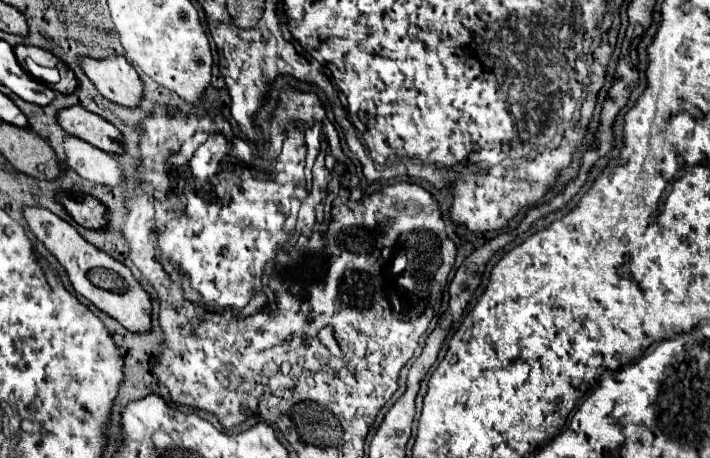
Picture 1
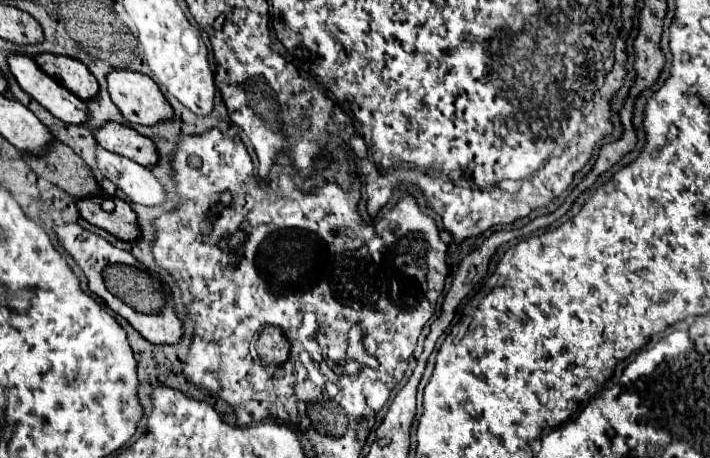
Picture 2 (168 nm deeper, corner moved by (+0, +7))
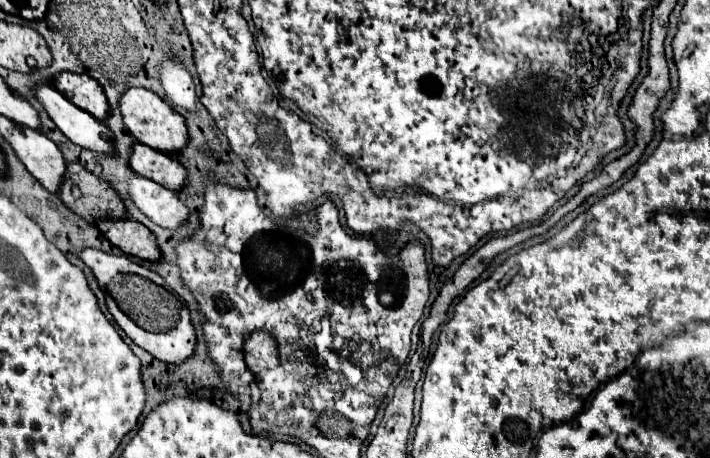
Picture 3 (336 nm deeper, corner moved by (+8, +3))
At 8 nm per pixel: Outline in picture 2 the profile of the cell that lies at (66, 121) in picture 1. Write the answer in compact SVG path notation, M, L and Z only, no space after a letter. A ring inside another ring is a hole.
M110 121L102 129L96 131L96 139L104 149L108 149L116 155L128 157L144 167L158 163L156 145L148 137L140 135L138 131L134 131L126 125Z

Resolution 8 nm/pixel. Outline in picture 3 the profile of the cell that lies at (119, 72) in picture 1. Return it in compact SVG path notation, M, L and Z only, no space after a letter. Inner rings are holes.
M130 87L124 95L120 95L118 105L120 105L124 125L140 143L164 153L176 153L186 145L188 133L186 133L184 117L176 113L168 103L164 103L164 99L160 99L156 93L142 87Z

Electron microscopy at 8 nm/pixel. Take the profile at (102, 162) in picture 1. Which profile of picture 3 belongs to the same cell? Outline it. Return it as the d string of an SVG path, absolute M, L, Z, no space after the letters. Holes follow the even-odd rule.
M132 175L128 181L128 195L134 205L160 227L178 229L188 217L188 209L180 205L174 191L164 189L142 175Z

